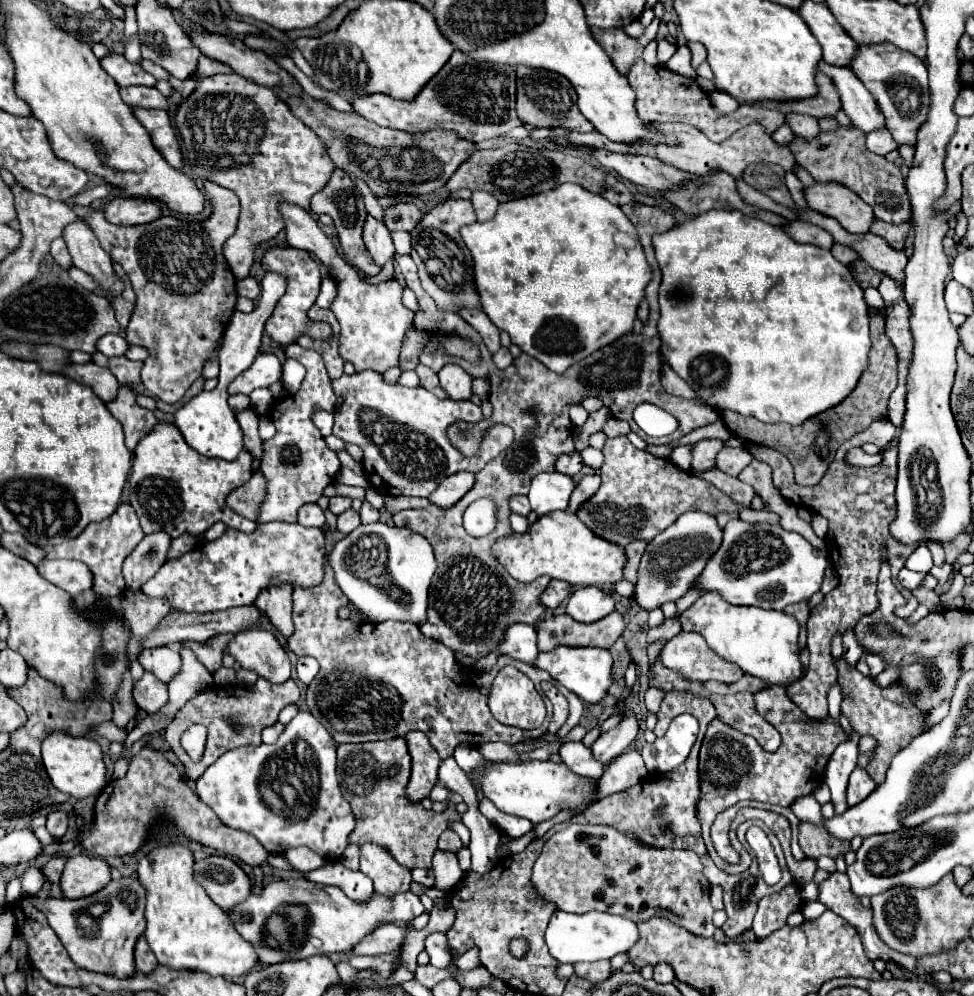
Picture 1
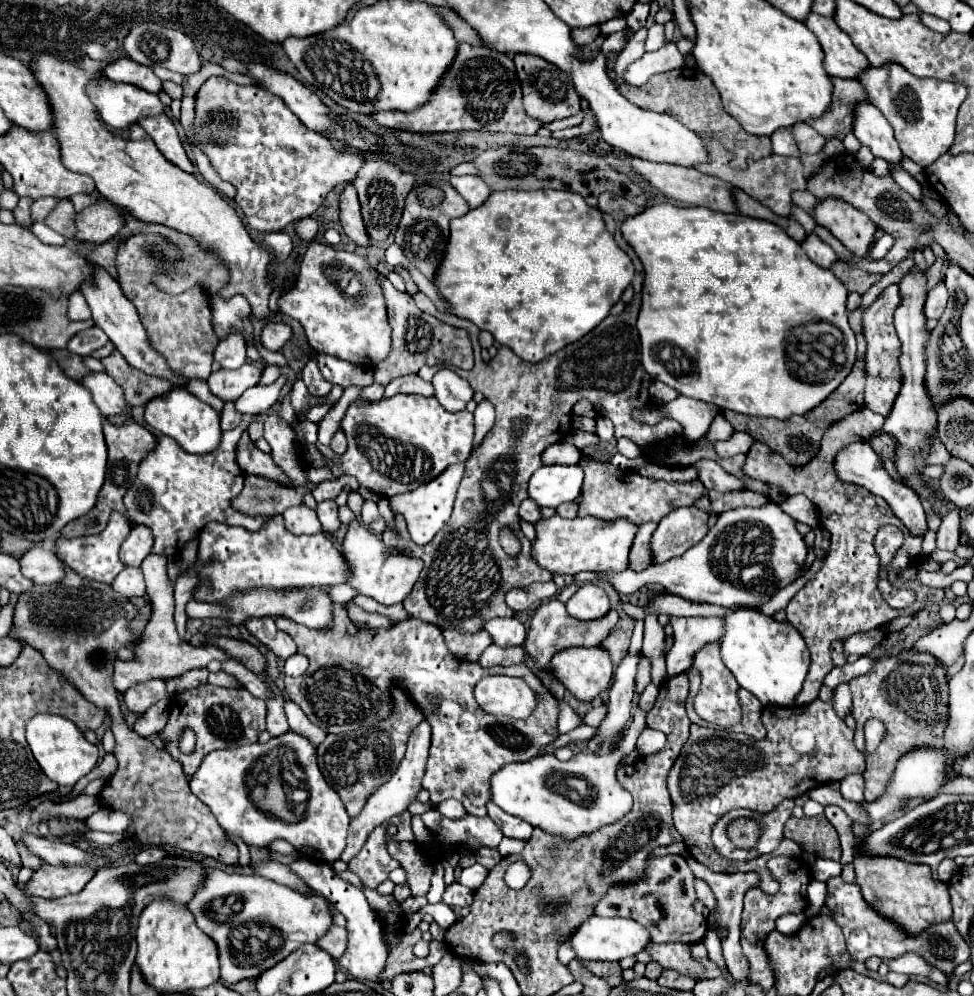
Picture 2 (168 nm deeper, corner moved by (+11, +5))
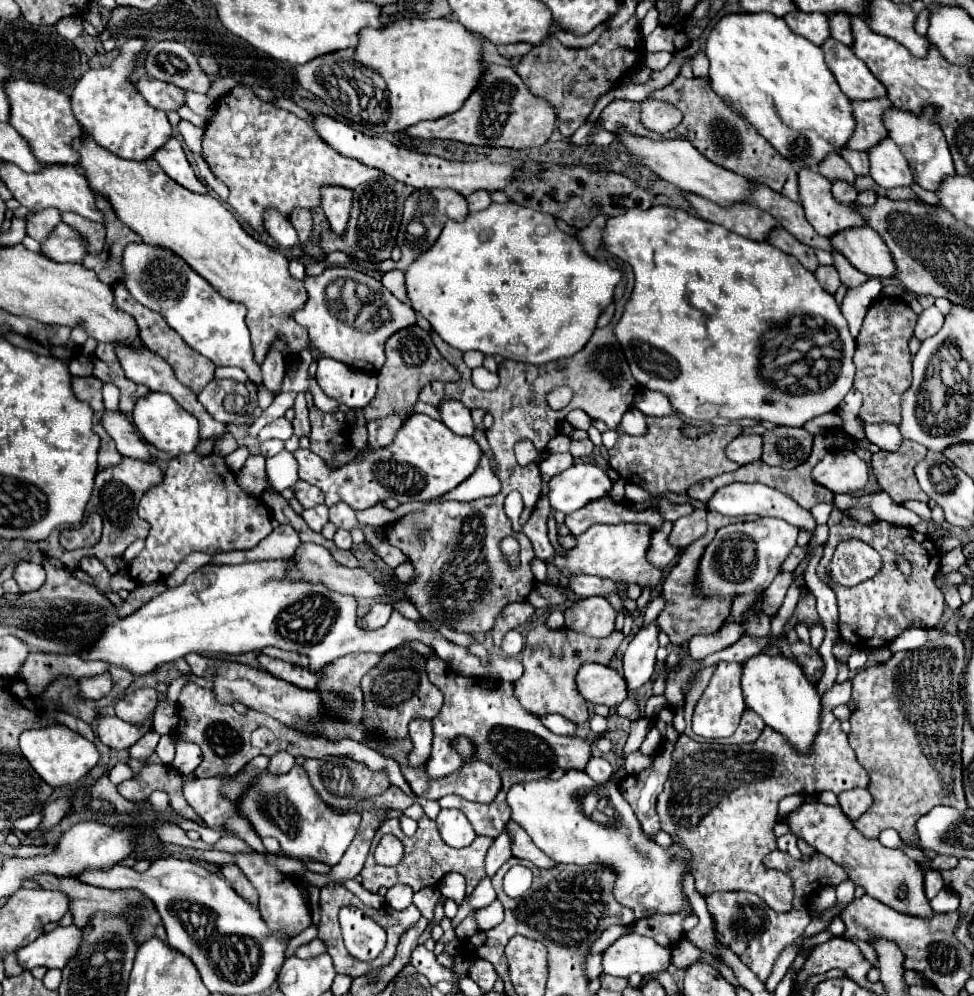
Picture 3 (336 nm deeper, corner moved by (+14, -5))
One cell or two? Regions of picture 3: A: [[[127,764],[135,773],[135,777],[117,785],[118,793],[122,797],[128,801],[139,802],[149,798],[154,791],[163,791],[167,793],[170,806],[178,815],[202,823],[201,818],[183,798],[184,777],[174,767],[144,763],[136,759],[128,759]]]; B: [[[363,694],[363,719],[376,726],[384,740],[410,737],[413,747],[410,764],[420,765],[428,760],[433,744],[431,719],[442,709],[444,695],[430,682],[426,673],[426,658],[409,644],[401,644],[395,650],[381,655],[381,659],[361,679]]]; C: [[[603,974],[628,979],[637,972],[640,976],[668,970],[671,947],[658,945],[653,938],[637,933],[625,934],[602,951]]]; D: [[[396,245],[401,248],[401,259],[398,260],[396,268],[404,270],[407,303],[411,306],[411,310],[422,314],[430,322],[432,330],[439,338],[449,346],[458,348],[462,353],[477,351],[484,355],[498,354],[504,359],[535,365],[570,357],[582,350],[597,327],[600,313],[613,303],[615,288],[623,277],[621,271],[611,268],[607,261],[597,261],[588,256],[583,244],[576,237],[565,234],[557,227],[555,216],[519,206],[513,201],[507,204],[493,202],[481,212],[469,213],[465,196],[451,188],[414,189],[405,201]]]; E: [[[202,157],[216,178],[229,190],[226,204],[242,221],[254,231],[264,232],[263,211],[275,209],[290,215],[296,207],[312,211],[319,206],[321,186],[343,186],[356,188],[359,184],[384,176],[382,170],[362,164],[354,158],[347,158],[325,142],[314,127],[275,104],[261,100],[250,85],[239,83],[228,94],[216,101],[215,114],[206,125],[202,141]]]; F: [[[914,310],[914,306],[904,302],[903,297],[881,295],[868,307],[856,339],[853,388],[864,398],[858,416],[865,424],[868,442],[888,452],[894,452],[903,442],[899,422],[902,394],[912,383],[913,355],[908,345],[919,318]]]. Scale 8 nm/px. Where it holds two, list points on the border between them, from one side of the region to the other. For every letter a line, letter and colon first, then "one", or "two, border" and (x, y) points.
A: one
B: two, border (430, 719), (415, 717), (408, 724), (409, 736)
C: one
D: two, border (468, 212), (462, 221), (448, 220), (429, 247), (422, 251), (404, 269)
E: one
F: two, border (865, 425), (867, 423), (880, 423), (883, 421), (898, 425)

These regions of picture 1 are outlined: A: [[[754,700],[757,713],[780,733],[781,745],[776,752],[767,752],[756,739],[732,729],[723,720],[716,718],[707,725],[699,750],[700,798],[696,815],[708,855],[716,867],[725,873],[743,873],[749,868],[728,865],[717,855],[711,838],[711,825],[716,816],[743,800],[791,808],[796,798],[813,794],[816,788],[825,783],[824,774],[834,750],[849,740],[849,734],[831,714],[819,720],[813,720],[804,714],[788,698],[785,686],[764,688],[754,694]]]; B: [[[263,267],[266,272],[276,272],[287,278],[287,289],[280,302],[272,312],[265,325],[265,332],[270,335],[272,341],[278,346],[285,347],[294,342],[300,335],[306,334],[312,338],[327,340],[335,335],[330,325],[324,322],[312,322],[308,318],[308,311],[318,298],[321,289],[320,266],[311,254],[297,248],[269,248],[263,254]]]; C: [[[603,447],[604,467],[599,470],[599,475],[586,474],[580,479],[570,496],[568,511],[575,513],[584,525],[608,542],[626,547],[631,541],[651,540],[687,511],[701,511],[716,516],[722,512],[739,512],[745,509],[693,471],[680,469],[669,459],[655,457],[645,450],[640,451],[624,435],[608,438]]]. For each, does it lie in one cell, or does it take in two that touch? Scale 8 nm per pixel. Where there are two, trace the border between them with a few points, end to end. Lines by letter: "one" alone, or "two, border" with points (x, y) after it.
A: one
B: one
C: two, border (599, 475), (600, 484), (597, 491), (579, 507), (575, 514)

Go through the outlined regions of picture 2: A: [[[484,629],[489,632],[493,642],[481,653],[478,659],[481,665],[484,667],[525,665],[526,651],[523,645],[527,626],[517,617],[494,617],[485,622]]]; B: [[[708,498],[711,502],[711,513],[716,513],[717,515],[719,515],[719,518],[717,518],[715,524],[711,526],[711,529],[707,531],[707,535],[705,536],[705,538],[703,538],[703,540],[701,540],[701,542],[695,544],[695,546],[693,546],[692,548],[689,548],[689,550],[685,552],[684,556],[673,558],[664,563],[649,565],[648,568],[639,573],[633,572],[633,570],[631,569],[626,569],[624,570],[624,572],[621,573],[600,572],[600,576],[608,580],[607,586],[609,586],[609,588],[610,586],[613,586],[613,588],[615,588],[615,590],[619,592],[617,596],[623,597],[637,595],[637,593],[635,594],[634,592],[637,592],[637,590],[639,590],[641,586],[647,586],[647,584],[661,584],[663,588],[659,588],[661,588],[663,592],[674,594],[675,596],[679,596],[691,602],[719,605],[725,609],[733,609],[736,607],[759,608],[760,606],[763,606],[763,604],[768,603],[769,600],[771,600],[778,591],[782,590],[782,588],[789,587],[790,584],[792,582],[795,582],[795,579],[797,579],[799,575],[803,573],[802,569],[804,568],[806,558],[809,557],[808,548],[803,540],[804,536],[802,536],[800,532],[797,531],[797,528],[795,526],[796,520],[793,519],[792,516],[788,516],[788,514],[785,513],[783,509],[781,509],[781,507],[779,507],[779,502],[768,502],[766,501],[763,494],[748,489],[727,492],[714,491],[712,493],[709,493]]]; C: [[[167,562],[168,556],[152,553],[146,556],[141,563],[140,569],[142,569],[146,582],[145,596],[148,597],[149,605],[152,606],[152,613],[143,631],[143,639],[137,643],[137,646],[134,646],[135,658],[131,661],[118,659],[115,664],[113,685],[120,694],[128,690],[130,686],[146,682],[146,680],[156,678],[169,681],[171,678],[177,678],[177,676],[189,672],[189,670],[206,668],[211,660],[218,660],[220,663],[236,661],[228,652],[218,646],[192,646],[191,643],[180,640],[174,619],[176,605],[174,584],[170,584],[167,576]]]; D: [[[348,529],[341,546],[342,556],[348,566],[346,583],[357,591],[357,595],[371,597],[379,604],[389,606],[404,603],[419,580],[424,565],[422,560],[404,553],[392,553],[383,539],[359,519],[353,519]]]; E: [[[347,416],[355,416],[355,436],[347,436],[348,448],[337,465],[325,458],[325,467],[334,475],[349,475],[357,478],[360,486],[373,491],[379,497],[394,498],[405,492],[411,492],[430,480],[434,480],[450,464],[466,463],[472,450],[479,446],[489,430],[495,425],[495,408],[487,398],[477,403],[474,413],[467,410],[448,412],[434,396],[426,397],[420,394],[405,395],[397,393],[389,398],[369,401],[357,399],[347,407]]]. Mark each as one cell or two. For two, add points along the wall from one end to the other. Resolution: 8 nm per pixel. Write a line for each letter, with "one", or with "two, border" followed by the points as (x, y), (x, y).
A: two, border (492, 644), (494, 643), (502, 647), (522, 646)
B: two, border (766, 503), (760, 506), (741, 506), (726, 509), (719, 515)
C: one
D: one
E: two, border (473, 413), (473, 431), (473, 448)

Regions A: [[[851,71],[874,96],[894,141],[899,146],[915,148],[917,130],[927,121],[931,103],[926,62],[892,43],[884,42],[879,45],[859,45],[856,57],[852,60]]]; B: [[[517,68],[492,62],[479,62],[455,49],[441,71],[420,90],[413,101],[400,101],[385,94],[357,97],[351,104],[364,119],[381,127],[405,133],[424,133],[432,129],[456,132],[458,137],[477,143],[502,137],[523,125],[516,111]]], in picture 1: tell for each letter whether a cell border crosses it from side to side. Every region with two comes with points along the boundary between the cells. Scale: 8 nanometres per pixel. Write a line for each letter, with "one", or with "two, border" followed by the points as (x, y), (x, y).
A: one
B: one

